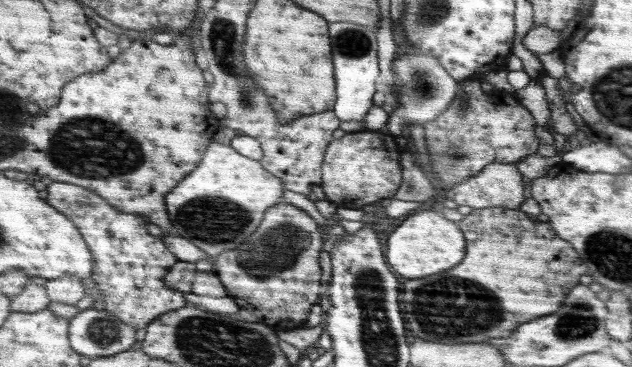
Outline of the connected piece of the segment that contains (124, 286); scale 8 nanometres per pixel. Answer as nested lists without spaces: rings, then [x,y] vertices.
[[[52,182],[46,190],[49,204],[66,216],[80,231],[96,261],[92,280],[103,295],[104,310],[132,328],[145,328],[160,315],[185,307],[185,295],[165,287],[163,279],[179,259],[147,230],[149,218],[113,207],[104,197],[72,183]]]

